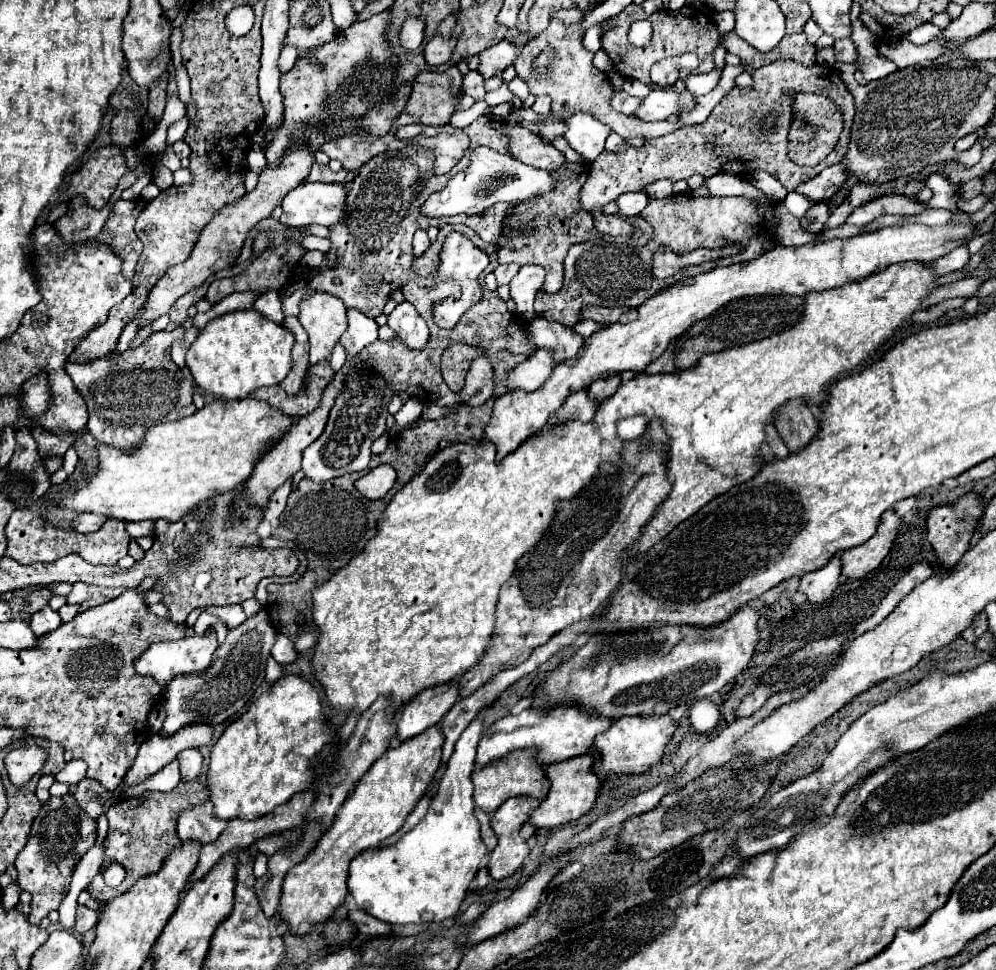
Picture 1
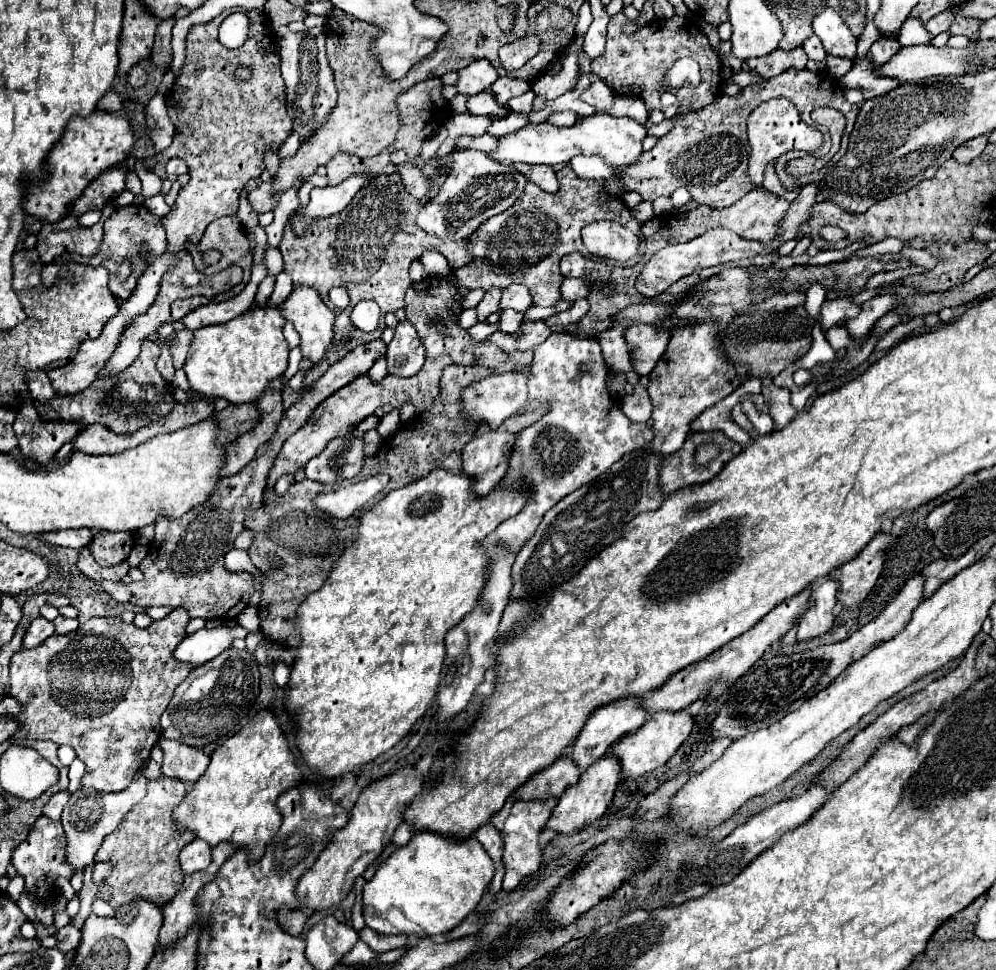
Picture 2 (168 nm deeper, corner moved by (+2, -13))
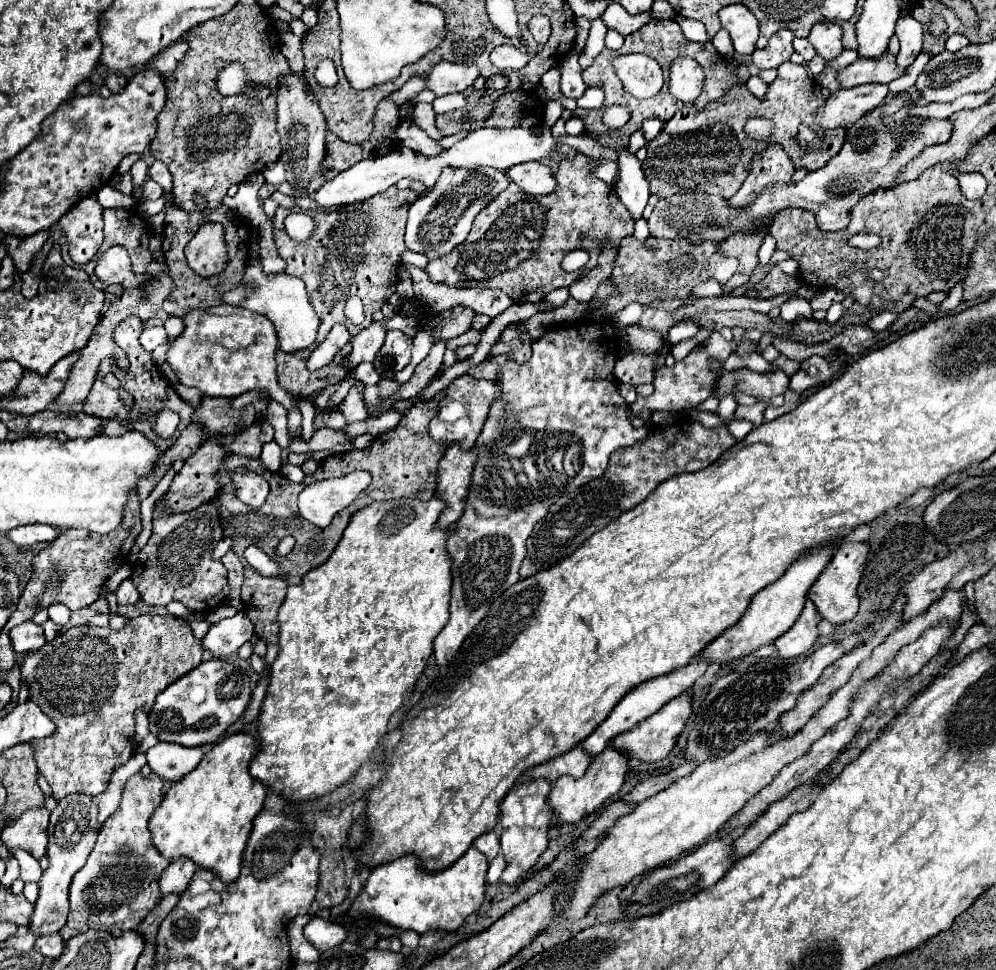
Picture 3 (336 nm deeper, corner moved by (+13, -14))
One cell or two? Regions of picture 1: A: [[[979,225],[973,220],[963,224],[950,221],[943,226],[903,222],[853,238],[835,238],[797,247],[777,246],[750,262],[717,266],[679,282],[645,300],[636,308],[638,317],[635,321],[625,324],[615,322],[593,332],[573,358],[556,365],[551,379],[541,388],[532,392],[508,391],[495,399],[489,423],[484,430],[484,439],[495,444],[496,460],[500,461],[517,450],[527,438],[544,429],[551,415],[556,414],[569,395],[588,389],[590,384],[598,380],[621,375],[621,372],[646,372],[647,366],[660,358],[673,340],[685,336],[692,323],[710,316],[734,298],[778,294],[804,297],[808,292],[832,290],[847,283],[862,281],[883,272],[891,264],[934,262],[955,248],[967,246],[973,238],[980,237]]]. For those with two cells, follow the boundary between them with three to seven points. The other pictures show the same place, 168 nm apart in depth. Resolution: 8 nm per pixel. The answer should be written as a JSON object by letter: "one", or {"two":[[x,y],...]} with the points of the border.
{"A":"one"}

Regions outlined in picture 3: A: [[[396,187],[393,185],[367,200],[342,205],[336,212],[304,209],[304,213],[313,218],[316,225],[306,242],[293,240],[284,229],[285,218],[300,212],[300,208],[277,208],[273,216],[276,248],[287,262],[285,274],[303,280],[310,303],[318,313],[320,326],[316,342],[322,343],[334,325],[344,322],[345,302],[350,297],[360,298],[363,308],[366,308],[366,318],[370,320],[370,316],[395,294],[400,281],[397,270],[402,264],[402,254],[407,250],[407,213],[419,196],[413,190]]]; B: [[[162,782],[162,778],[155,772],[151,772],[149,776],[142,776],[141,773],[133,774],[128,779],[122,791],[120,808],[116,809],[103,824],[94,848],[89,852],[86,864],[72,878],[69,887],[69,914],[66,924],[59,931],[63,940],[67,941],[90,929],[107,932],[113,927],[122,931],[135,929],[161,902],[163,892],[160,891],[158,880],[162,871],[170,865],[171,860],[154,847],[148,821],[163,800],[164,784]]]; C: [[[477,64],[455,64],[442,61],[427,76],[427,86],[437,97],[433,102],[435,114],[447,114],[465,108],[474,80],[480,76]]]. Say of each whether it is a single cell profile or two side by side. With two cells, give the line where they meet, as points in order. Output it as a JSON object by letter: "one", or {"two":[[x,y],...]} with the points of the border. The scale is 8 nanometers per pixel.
{"A":"one","B":"one","C":{"two":[[467,94],[465,92],[454,92],[437,97]]}}

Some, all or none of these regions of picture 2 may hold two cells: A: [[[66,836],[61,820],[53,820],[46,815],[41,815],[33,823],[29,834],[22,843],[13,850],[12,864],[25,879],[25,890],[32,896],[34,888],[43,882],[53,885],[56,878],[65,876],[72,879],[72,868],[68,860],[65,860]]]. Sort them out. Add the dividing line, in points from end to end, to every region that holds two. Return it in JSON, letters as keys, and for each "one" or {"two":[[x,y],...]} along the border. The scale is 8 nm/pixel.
{"A":"one"}

